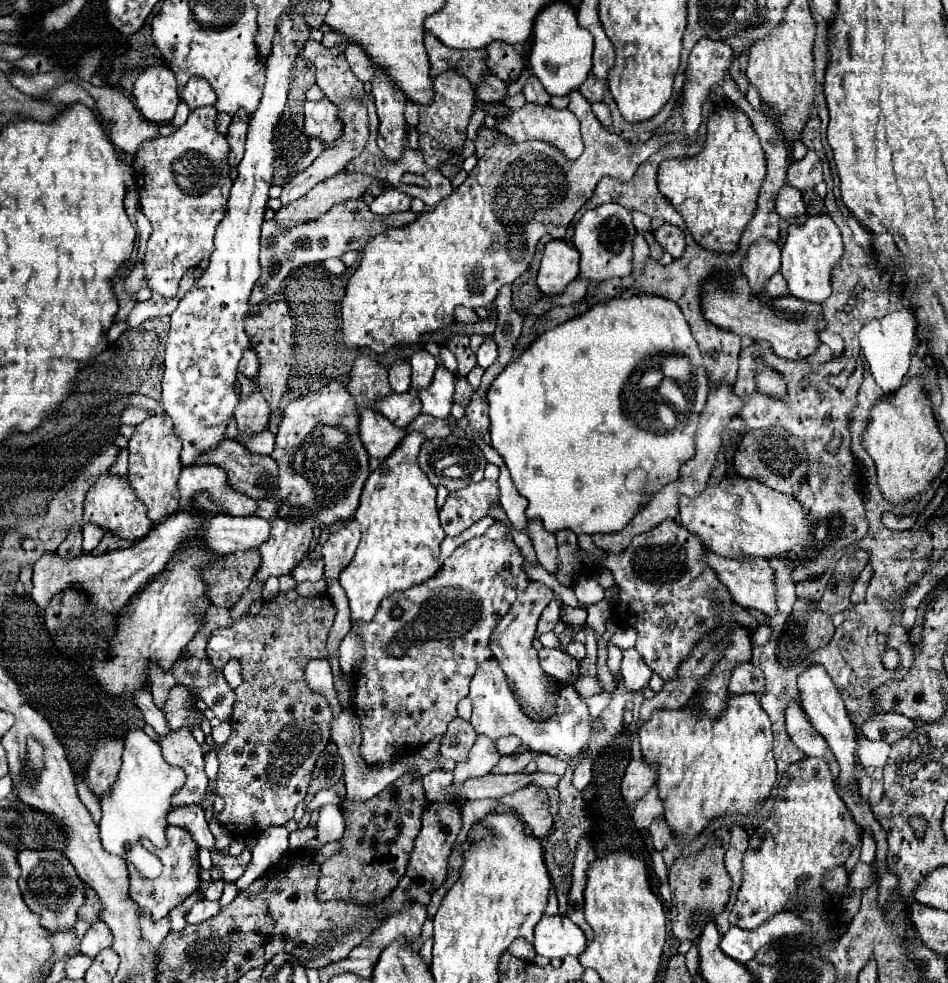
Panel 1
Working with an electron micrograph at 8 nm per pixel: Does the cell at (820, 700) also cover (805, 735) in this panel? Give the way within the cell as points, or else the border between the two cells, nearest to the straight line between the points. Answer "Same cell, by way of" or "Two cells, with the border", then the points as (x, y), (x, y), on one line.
Two cells, with the border (798, 700), (811, 726), (827, 741), (831, 752), (833, 752), (834, 757), (837, 759), (840, 772), (840, 779), (838, 779), (837, 783)

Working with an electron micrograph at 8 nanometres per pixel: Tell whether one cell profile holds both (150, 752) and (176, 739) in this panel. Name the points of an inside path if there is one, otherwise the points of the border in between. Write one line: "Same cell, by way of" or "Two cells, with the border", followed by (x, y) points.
Two cells, with the border (157, 742), (161, 747), (163, 758), (170, 765), (182, 768), (186, 774), (185, 785), (173, 796), (172, 805), (174, 808)

